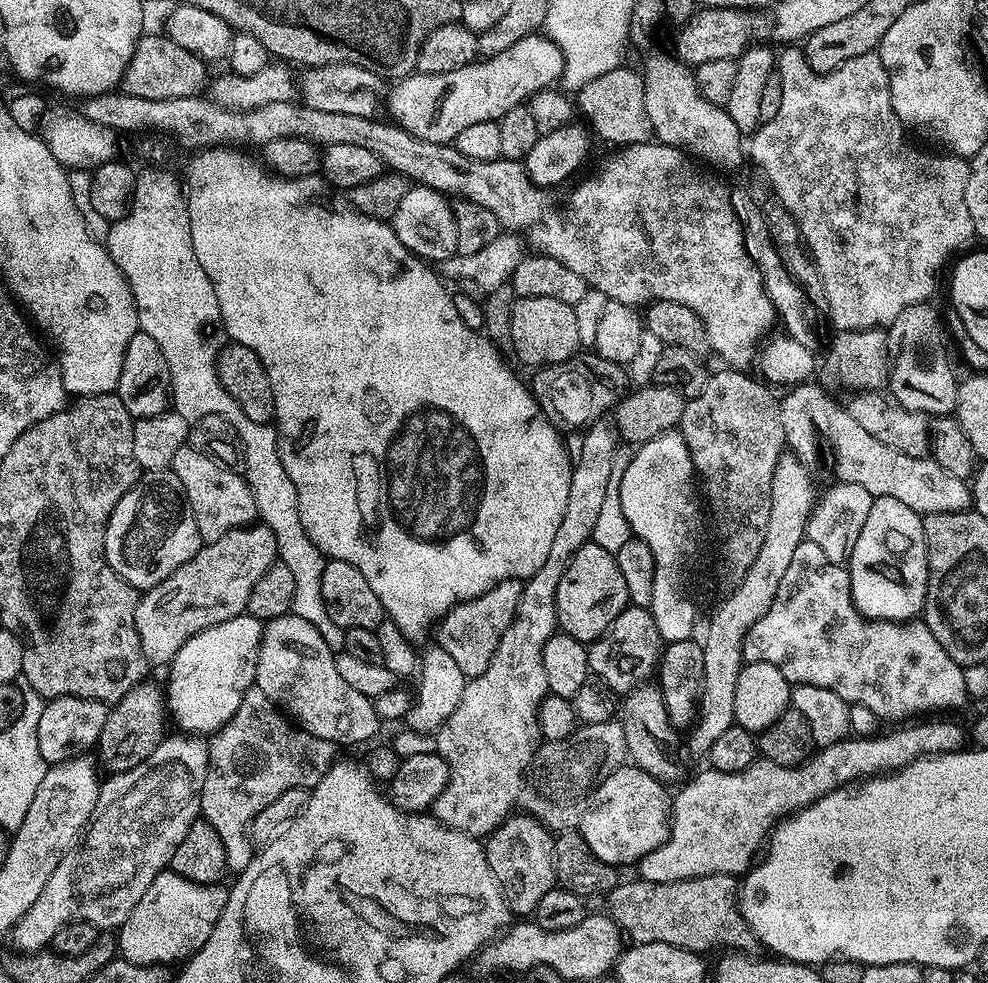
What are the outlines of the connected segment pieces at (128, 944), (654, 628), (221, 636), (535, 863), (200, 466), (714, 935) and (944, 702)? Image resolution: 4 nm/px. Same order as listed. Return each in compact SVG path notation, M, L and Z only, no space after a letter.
M171 870L160 872L118 929L119 955L138 966L187 962L210 938L218 918L222 918L222 910L226 910L229 889L224 887L223 883L194 884Z
M629 606L610 622L610 626L588 645L588 671L599 683L617 694L628 692L635 684L645 683L657 671L662 641L658 626L647 608Z
M247 614L218 622L190 637L167 669L166 708L188 734L211 734L238 710L246 690L255 685L255 668L265 625Z
M513 814L492 831L483 846L490 870L504 889L509 913L516 918L531 917L543 896L557 887L553 833L535 817Z
M187 446L174 453L170 467L174 474L178 474L178 482L182 482L184 497L194 514L194 522L198 522L198 534L204 544L222 538L235 528L246 528L257 519L254 494L237 469L227 468L225 464L214 462L214 458Z
M726 874L713 876L699 876L686 878L674 882L646 882L633 878L629 882L621 882L615 890L606 897L607 915L620 927L625 937L629 936L632 944L645 944L646 942L666 942L670 946L685 948L691 952L707 953L707 948L720 948L724 950L739 950L751 953L752 947L757 947L756 936L748 929L748 923L742 918L738 907L738 880L737 877Z
M807 539L800 543L798 550L794 550L794 558L790 561L790 567L782 577L782 586L778 586L778 594L774 598L770 610L766 610L766 614L762 614L762 618L758 618L758 622L754 622L754 626L750 626L744 639L744 645L740 649L744 655L744 664L770 662L774 666L778 666L778 670L782 670L782 674L788 679L789 684L793 686L798 684L826 686L826 690L834 690L834 694L838 694L838 698L842 698L850 706L861 704L874 710L874 714L884 722L888 721L890 716L900 716L903 712L926 712L930 708L948 708L951 704L956 704L959 700L966 700L969 697L963 681L964 668L958 662L954 662L954 658L950 658L950 654L946 654L946 650L942 650L938 638L934 638L934 634L930 634L930 630L922 622L869 622L865 620L852 602L847 567L844 564L831 564L826 558L826 554L822 554L822 550L818 550L818 546L814 546L814 542Z

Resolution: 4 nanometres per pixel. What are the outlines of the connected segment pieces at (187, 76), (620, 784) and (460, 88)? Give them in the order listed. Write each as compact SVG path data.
M166 34L163 36L143 35L136 44L134 54L124 71L124 77L120 79L119 87L125 96L150 100L194 96L201 91L199 88L204 84L204 68L206 68L205 61L182 50Z
M628 762L623 767L614 770L593 792L591 800L588 801L585 813L580 819L579 834L586 838L586 846L594 850L602 862L625 866L624 864L635 865L646 854L658 850L668 841L670 825L672 823L672 800L663 783L657 780L646 770L636 767L635 764Z
M544 34L524 37L504 53L481 62L446 74L409 74L395 81L396 93L390 96L395 121L420 140L452 144L466 126L474 126L474 122L499 122L535 92L553 87L564 73L562 50Z

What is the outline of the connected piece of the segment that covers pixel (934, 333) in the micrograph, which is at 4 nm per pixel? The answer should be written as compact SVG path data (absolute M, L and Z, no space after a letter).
M931 303L906 306L902 314L887 329L890 360L890 396L893 401L906 406L911 412L922 412L929 417L955 413L958 376L952 373L948 361L946 328Z

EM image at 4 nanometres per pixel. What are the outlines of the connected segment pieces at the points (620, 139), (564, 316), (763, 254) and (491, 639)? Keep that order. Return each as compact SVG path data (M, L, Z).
M628 67L615 68L594 78L594 82L586 82L586 86L582 86L574 96L579 115L581 112L588 119L587 127L595 135L597 132L602 139L619 146L646 144L653 139L652 123L646 114L643 75Z
M517 298L513 302L511 337L519 363L535 366L561 364L581 351L572 305L558 302L558 298Z
M732 188L730 192L732 198L732 209L738 218L738 222L744 225L744 245L750 254L750 258L755 262L756 267L764 276L764 289L768 291L768 296L772 304L776 307L779 319L784 319L787 335L792 336L798 342L808 344L811 341L812 328L808 325L809 305L806 303L804 291L796 285L795 280L782 266L782 258L778 258L778 250L772 244L772 235L768 233L768 223L764 220L764 208L756 205L756 200L744 188Z
M503 580L472 600L453 604L452 609L439 618L434 628L436 640L440 643L437 644L439 651L450 654L450 658L458 662L458 670L462 670L465 677L482 674L482 670L490 666L490 658L494 658L494 650L498 650L502 634L506 634L506 626L510 626L518 610L523 589L523 580Z

